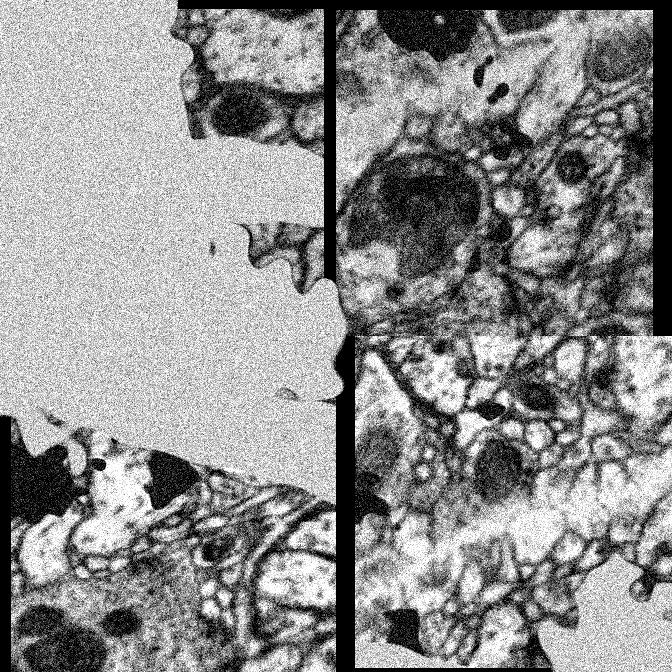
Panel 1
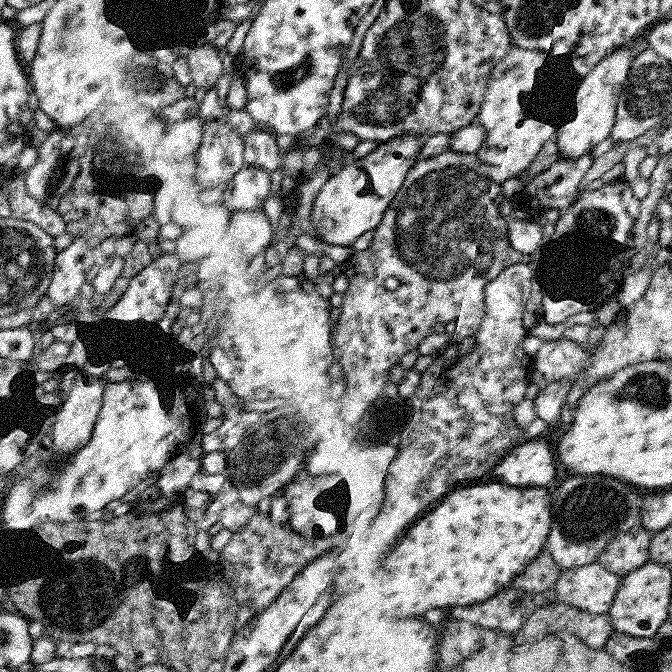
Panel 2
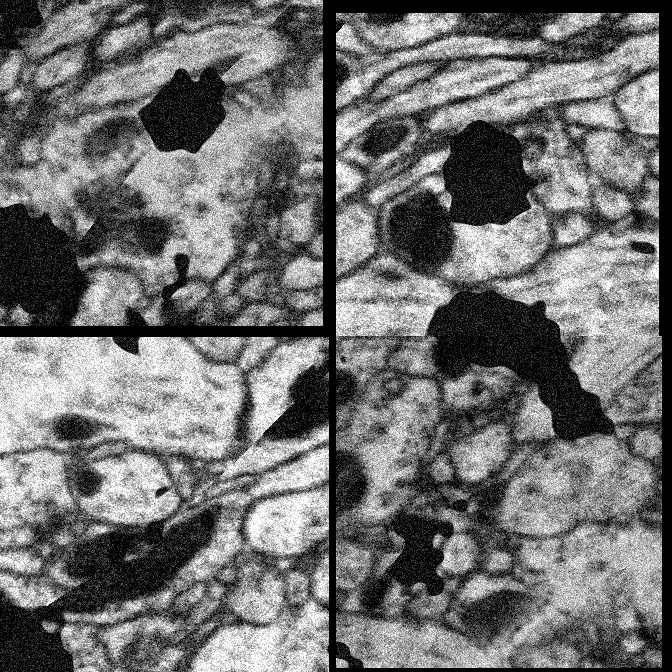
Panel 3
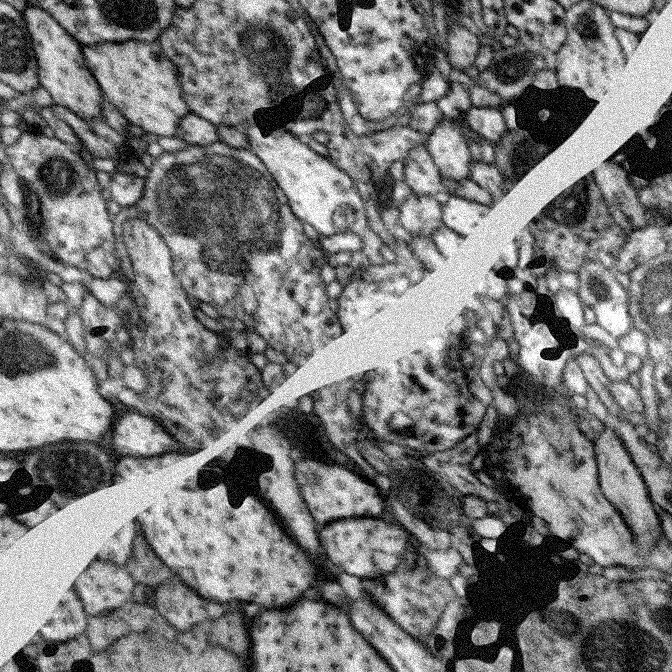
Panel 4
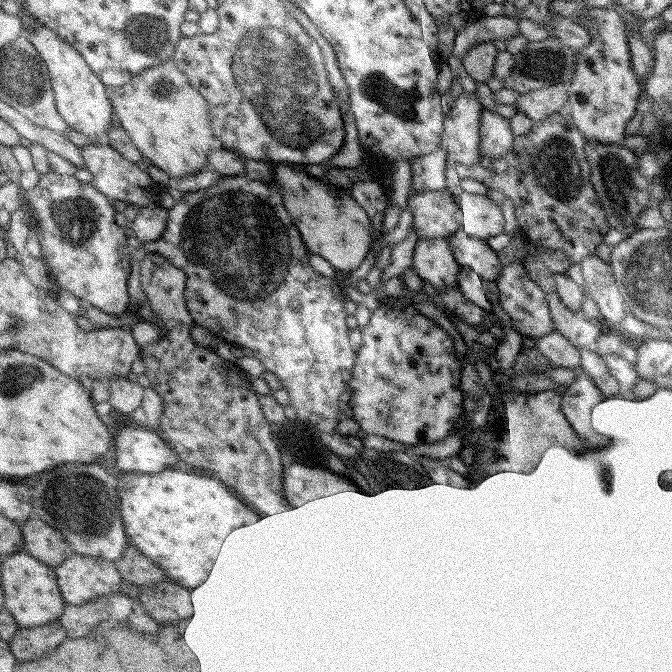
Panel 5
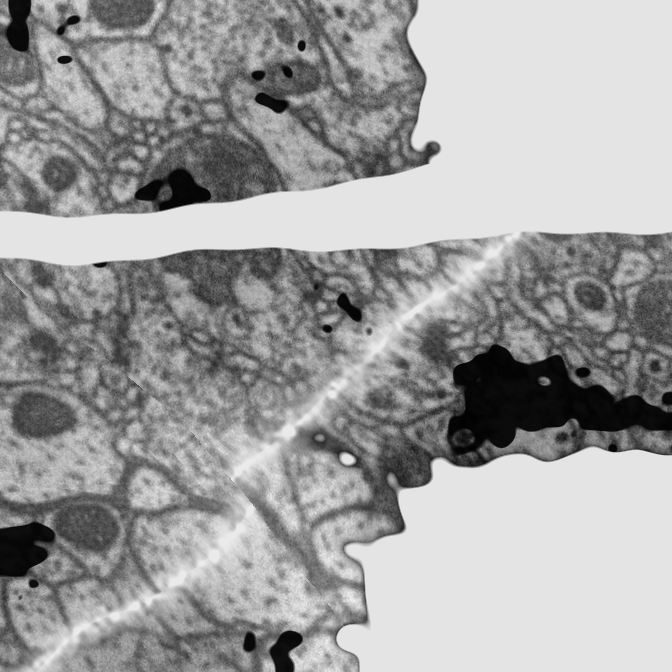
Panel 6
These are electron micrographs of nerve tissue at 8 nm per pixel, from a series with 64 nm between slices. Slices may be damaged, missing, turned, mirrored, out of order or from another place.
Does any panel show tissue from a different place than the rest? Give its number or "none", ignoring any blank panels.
3

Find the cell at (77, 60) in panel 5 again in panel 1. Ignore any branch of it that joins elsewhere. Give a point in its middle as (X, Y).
(541, 113)

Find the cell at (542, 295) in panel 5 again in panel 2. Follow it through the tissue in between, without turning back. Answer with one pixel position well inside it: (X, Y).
(142, 306)

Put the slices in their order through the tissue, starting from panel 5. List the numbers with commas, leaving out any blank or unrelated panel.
5, 2, 4, 6, 1

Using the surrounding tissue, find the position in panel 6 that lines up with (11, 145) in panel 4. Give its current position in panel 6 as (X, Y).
(12, 149)

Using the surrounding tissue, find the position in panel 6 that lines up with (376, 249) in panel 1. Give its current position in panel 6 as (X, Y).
(254, 276)

